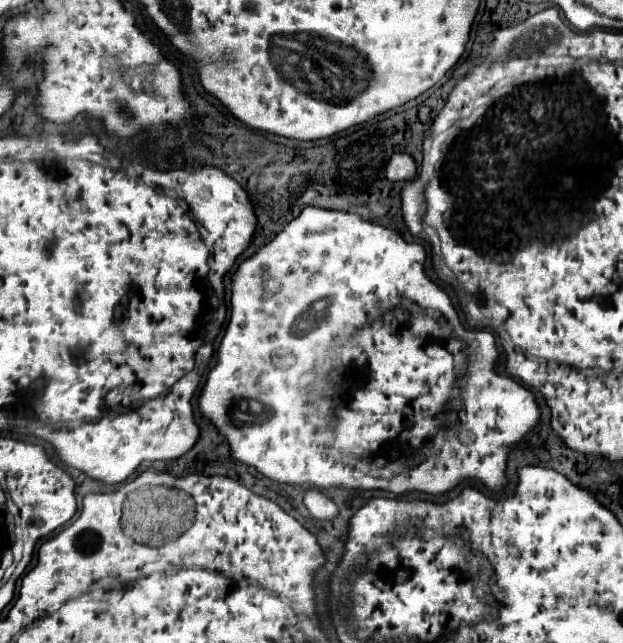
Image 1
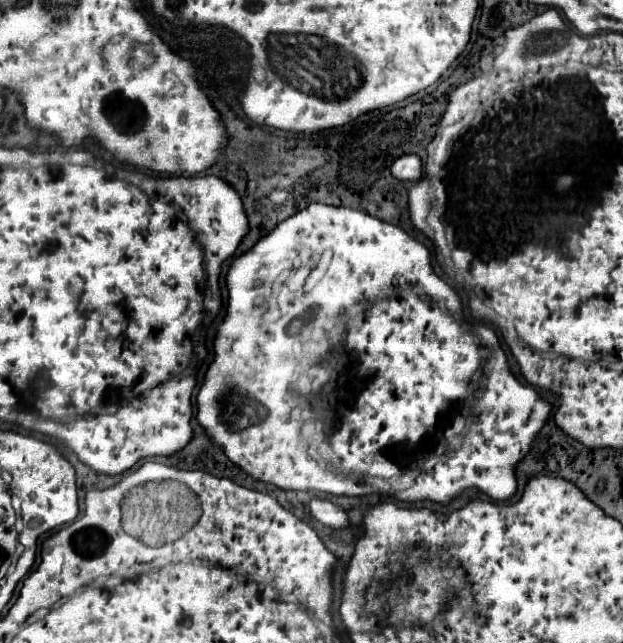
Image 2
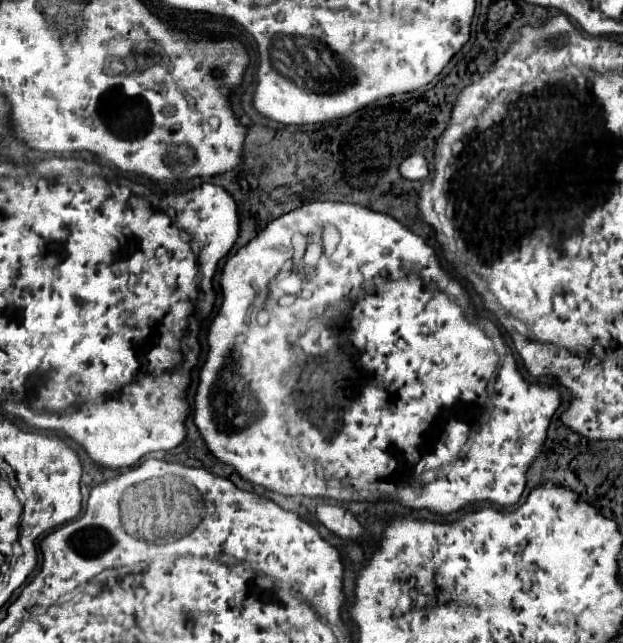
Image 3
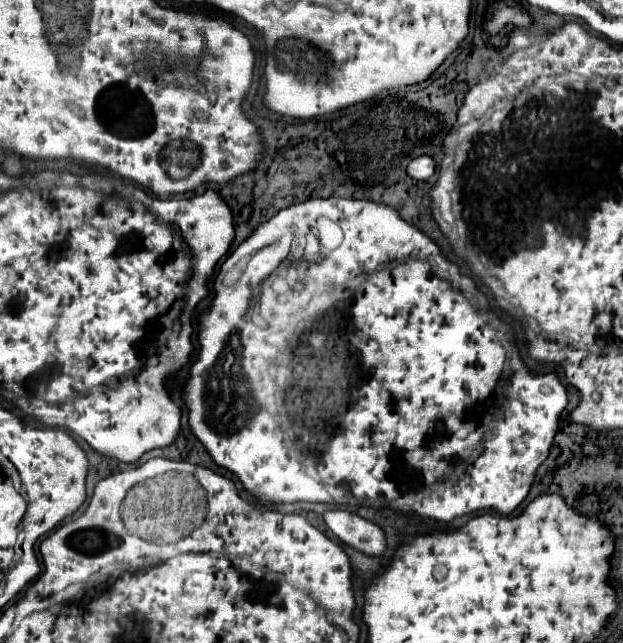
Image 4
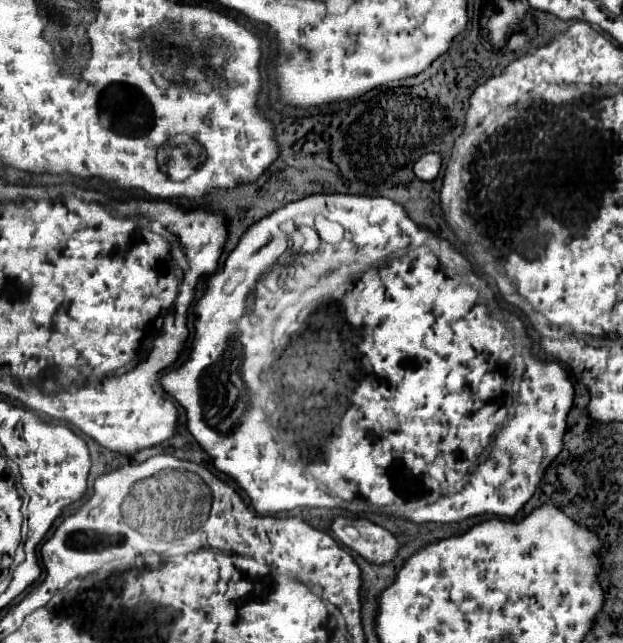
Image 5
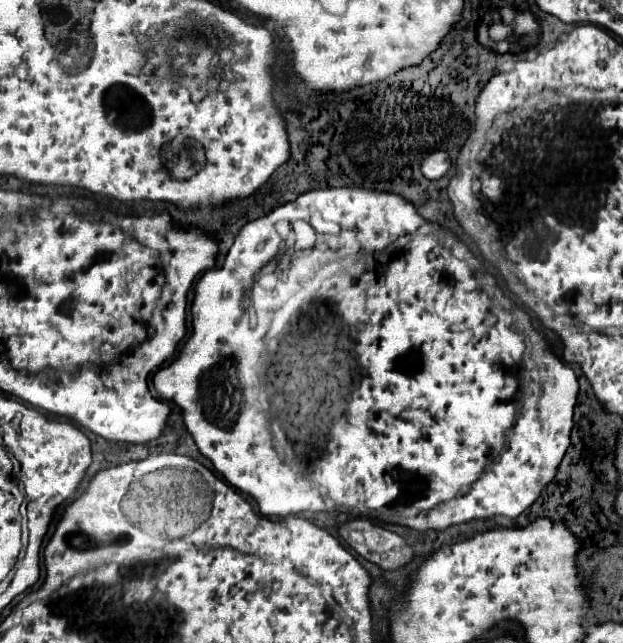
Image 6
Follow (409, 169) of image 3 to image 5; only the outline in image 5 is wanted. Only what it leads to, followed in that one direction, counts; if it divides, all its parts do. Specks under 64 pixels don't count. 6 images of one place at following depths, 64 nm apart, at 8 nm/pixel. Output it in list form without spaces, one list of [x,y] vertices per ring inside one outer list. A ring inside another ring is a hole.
[[[428,154],[428,156],[422,156],[420,160],[416,160],[414,168],[416,176],[420,180],[434,180],[440,172],[440,154]]]

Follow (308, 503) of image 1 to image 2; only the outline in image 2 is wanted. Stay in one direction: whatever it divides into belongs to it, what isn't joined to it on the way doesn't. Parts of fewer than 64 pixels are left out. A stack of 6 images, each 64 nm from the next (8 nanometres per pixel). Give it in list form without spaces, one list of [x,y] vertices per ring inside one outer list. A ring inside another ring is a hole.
[[[312,498],[310,504],[308,504],[308,508],[310,508],[310,514],[312,514],[318,522],[322,522],[322,524],[326,524],[326,526],[330,526],[330,528],[340,530],[340,528],[346,528],[346,526],[348,526],[348,516],[346,516],[346,512],[344,512],[340,506],[332,504],[330,500]]]

